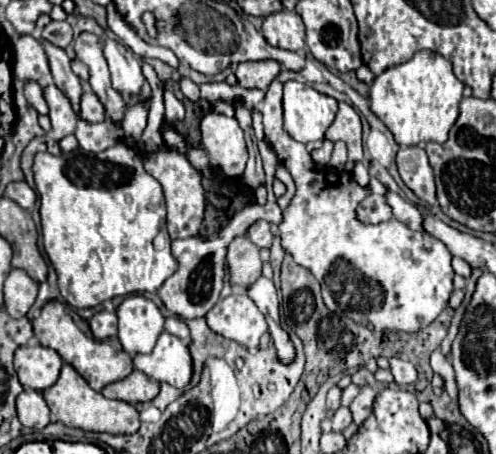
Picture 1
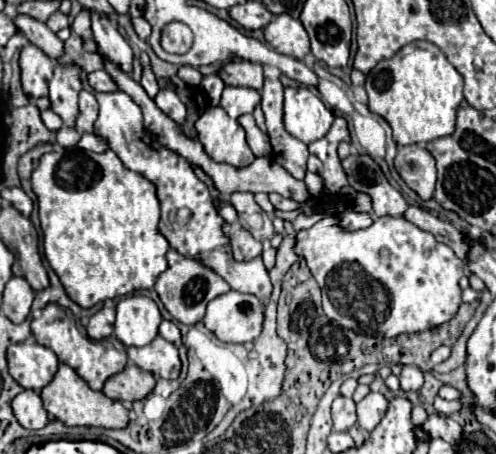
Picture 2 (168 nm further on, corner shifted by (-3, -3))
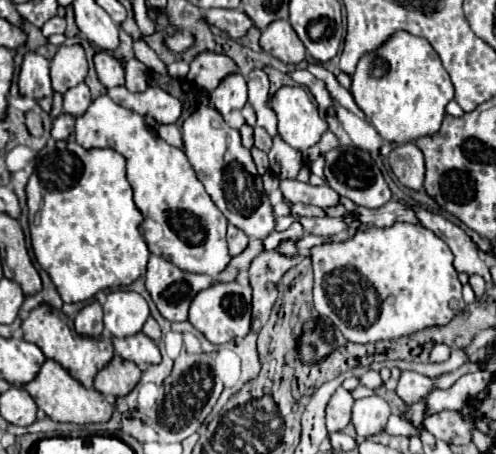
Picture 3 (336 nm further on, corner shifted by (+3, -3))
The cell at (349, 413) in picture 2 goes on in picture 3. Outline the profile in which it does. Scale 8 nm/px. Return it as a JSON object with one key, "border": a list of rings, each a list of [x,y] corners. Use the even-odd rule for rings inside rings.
{"border":[[[340,386],[334,392],[334,396],[332,396],[332,400],[328,402],[328,408],[326,408],[328,432],[338,432],[338,430],[344,430],[348,426],[352,404],[354,404],[352,394]]]}

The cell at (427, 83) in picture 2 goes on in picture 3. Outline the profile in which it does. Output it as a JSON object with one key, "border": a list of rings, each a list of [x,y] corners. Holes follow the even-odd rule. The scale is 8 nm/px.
{"border":[[[406,30],[394,32],[394,36],[390,36],[380,48],[366,52],[366,56],[358,60],[356,72],[350,78],[350,92],[356,106],[366,114],[366,120],[384,140],[396,144],[438,132],[444,108],[454,98],[454,86],[436,50],[426,38],[414,36]]]}

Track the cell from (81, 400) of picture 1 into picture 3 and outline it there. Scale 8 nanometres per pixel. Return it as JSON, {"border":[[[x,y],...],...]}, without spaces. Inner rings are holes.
{"border":[[[46,360],[36,374],[36,378],[24,384],[24,390],[34,398],[36,406],[46,412],[54,422],[74,422],[74,424],[90,424],[90,422],[108,422],[114,406],[94,388],[84,388],[78,380],[74,380],[58,362]]]}

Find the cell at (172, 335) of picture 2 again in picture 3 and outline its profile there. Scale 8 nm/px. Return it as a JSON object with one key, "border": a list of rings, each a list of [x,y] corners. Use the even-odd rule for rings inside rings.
{"border":[[[150,316],[148,320],[146,320],[146,324],[142,326],[142,332],[148,336],[148,338],[152,338],[154,342],[158,342],[160,340],[160,326],[158,326],[158,322]]]}

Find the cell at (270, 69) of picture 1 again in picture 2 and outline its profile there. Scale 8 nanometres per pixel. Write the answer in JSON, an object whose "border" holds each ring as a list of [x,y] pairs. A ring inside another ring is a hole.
{"border":[[[238,60],[238,62],[226,64],[220,70],[220,78],[228,86],[246,86],[246,88],[260,90],[264,84],[264,68],[262,68],[262,64]]]}

